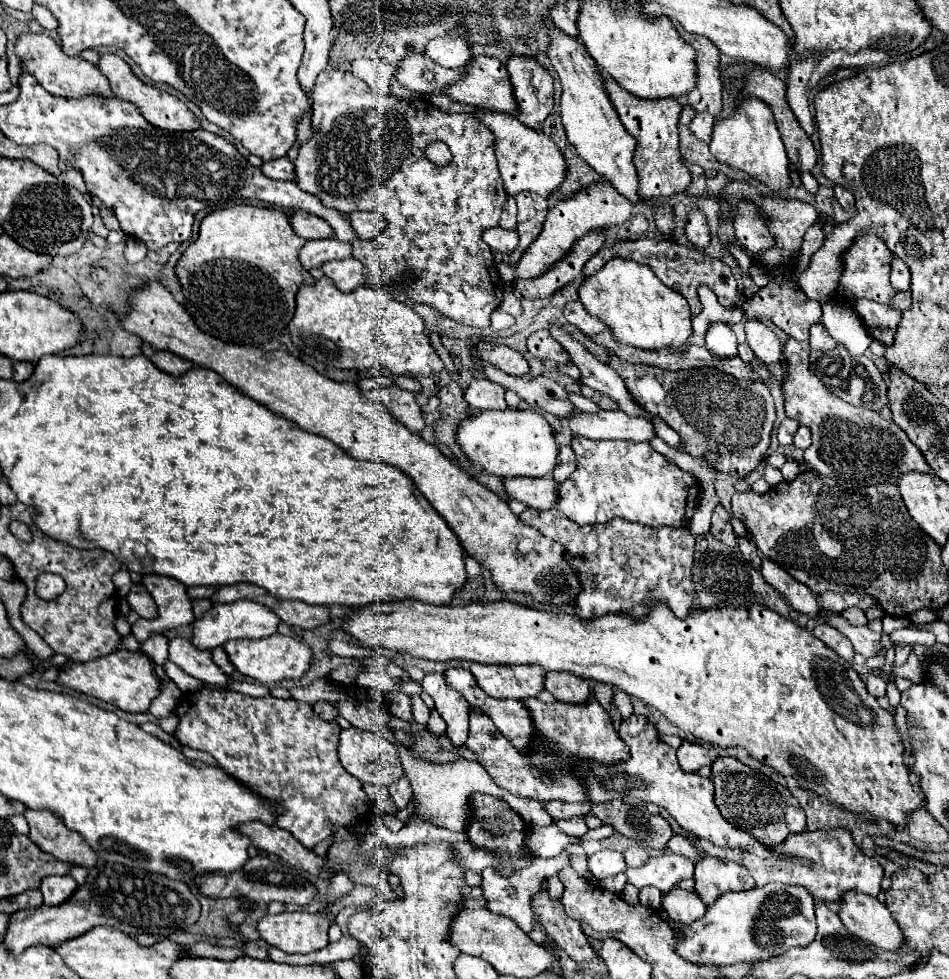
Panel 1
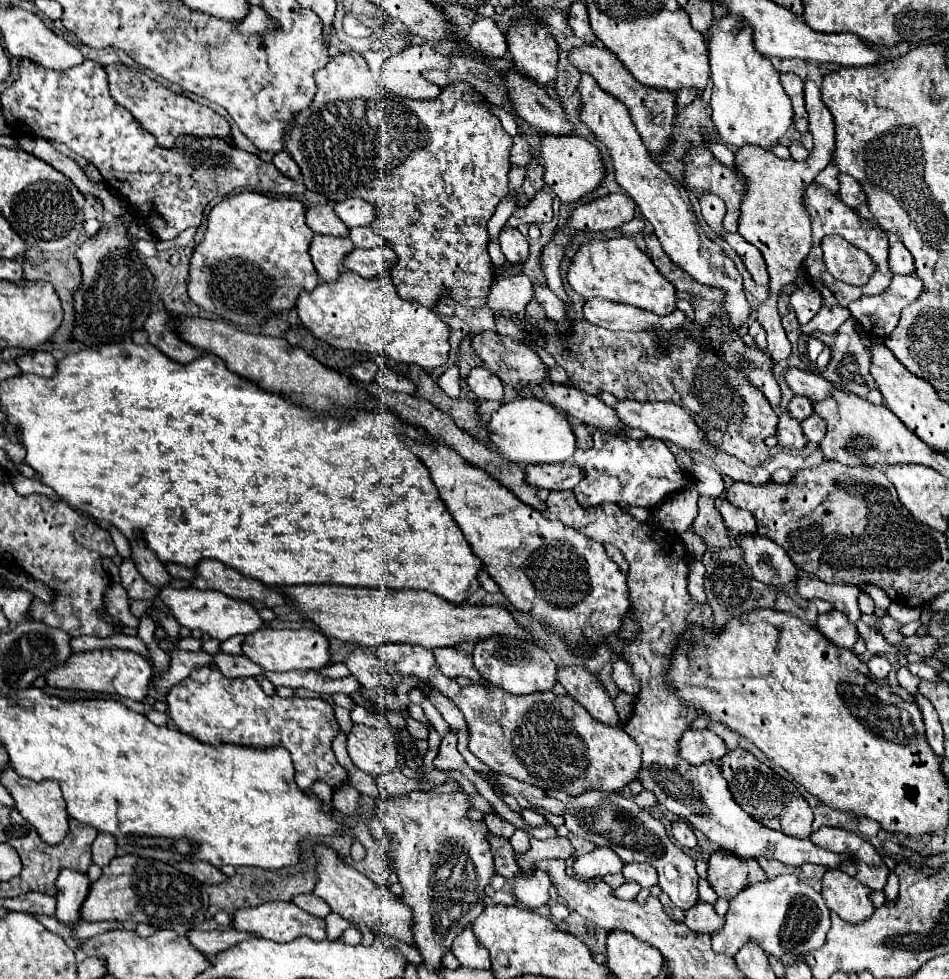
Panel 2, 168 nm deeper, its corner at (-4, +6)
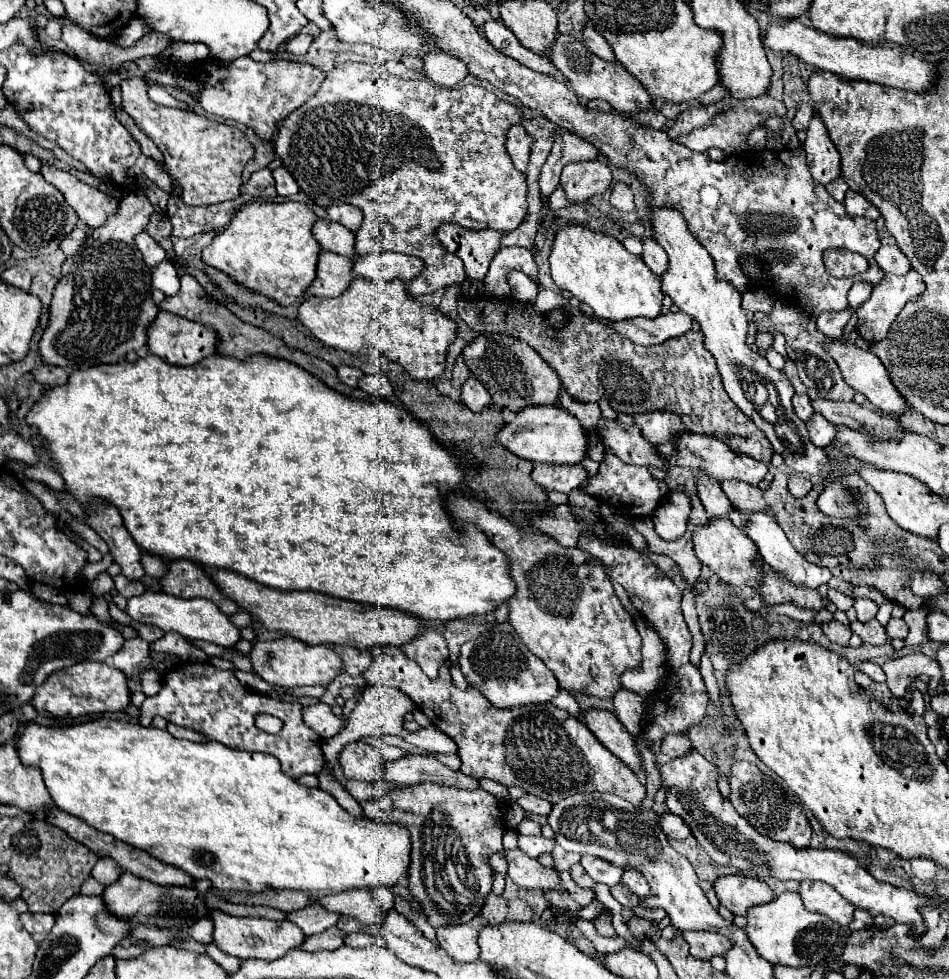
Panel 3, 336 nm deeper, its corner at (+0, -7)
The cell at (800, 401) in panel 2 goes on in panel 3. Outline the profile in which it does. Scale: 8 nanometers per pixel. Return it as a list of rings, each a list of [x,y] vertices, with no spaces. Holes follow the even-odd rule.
[[[796,394],[796,396],[792,398],[792,404],[794,404],[796,416],[798,416],[802,422],[806,422],[806,420],[814,414],[812,404],[810,404],[810,398],[808,398],[806,394]]]

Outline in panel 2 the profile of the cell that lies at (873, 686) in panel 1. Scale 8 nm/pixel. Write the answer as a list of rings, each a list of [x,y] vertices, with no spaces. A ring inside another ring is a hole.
[[[870,655],[868,667],[870,667],[872,675],[878,677],[878,679],[888,677],[888,673],[890,673],[890,661],[884,655]]]

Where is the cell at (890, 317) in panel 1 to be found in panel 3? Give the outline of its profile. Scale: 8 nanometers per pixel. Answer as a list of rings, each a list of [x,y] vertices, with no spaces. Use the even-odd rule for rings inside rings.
[[[910,270],[906,276],[892,276],[892,274],[886,274],[882,278],[880,284],[874,286],[872,290],[872,296],[856,310],[856,330],[858,334],[866,340],[866,342],[880,342],[886,338],[888,334],[888,328],[892,326],[892,322],[896,320],[896,316],[900,314],[900,310],[904,308],[904,304],[916,296],[920,296],[924,292],[924,280],[918,272]]]

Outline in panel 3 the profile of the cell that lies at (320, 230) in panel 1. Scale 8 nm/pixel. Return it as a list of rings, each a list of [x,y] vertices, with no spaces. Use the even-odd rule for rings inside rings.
[[[328,218],[316,220],[312,234],[322,250],[330,250],[340,256],[354,256],[354,232],[346,230],[342,224],[336,224]]]

